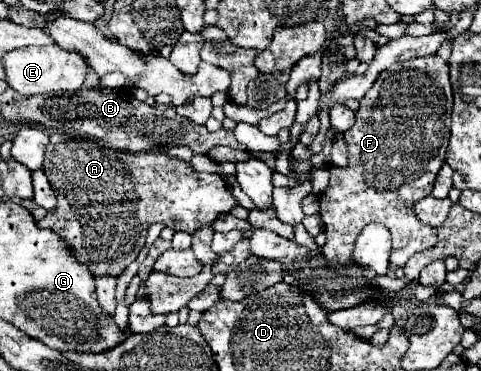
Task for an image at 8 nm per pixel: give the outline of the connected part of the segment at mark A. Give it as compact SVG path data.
M63 130L51 134L43 172L57 194L57 206L39 220L37 226L51 228L59 238L69 242L69 250L79 262L87 264L93 276L119 276L137 258L139 250L145 246L149 226L157 220L165 220L173 230L193 234L199 226L211 226L221 214L239 206L239 200L231 194L231 188L219 174L195 172L187 162L157 152L123 154L123 150L107 150L103 142L91 142L91 138L67 138Z

